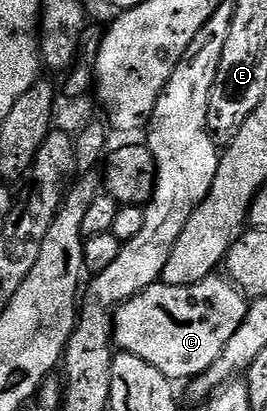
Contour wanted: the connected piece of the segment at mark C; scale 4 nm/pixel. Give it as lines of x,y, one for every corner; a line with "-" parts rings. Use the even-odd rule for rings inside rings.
218,277
185,284
159,280
144,288
113,311
113,345
119,351
140,356
175,384
199,378
220,360
228,340
244,324
248,309
246,295
229,277

